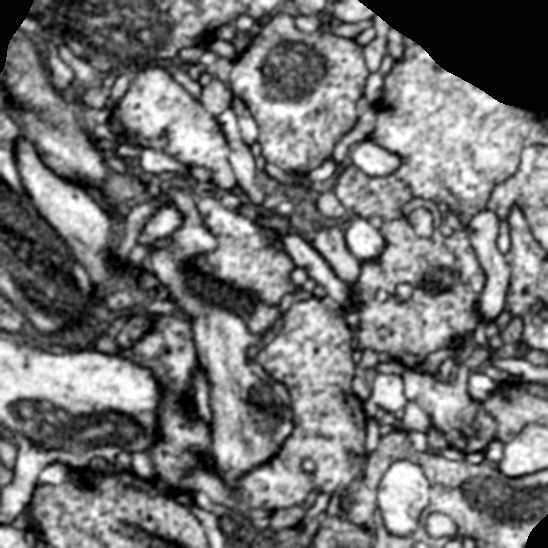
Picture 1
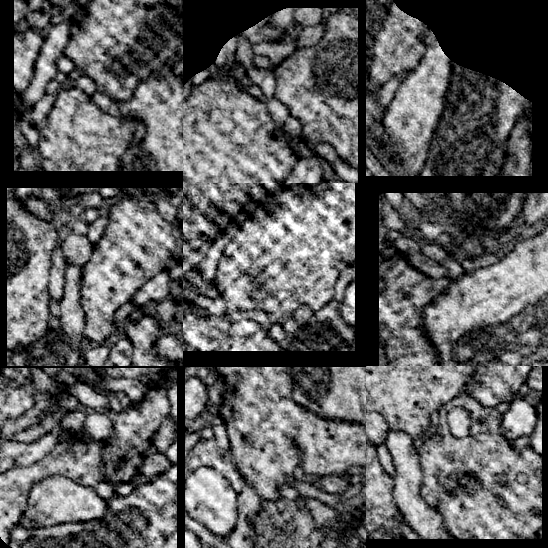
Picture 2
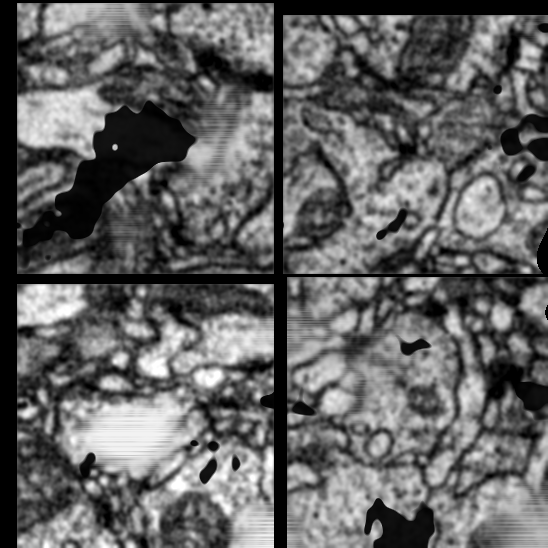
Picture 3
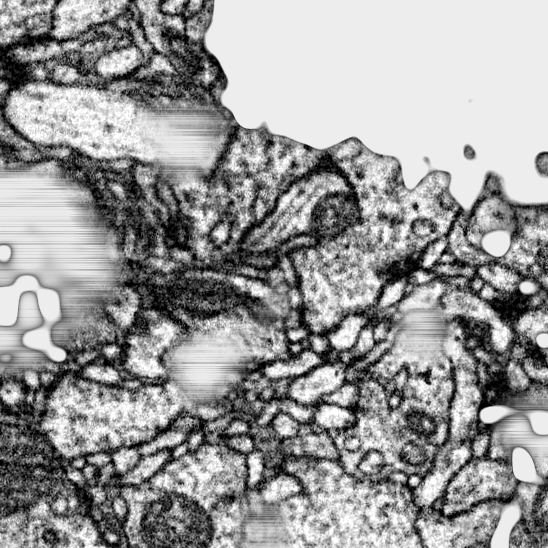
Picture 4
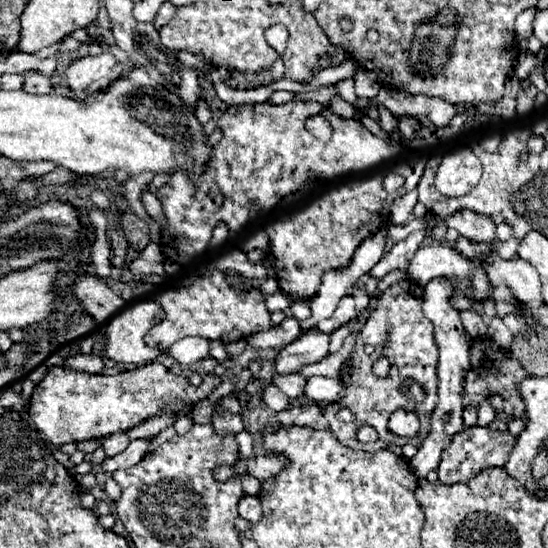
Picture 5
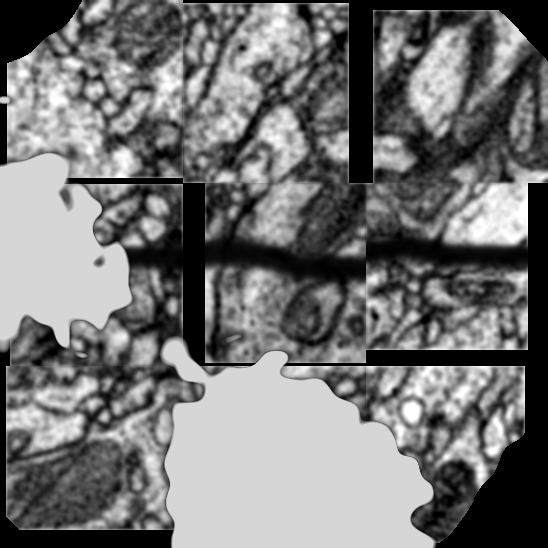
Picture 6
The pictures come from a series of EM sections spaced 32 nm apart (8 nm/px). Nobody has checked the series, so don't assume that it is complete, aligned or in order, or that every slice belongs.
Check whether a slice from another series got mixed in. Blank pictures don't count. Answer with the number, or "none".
none

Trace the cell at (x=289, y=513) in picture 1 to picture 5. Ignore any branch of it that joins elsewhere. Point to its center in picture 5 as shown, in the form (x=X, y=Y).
(x=386, y=120)

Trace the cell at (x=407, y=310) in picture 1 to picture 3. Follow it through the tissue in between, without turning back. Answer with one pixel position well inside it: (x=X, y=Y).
(x=416, y=405)

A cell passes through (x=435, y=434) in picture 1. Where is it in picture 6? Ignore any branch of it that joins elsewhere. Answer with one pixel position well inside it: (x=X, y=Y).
(x=135, y=395)

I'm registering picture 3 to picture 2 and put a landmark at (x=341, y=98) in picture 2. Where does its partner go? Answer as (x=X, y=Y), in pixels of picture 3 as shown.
(x=220, y=509)

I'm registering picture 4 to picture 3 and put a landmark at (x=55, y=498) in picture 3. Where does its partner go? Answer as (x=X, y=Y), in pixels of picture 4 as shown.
(x=39, y=486)

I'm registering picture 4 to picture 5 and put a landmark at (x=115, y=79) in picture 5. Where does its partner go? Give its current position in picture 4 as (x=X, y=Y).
(x=139, y=72)

